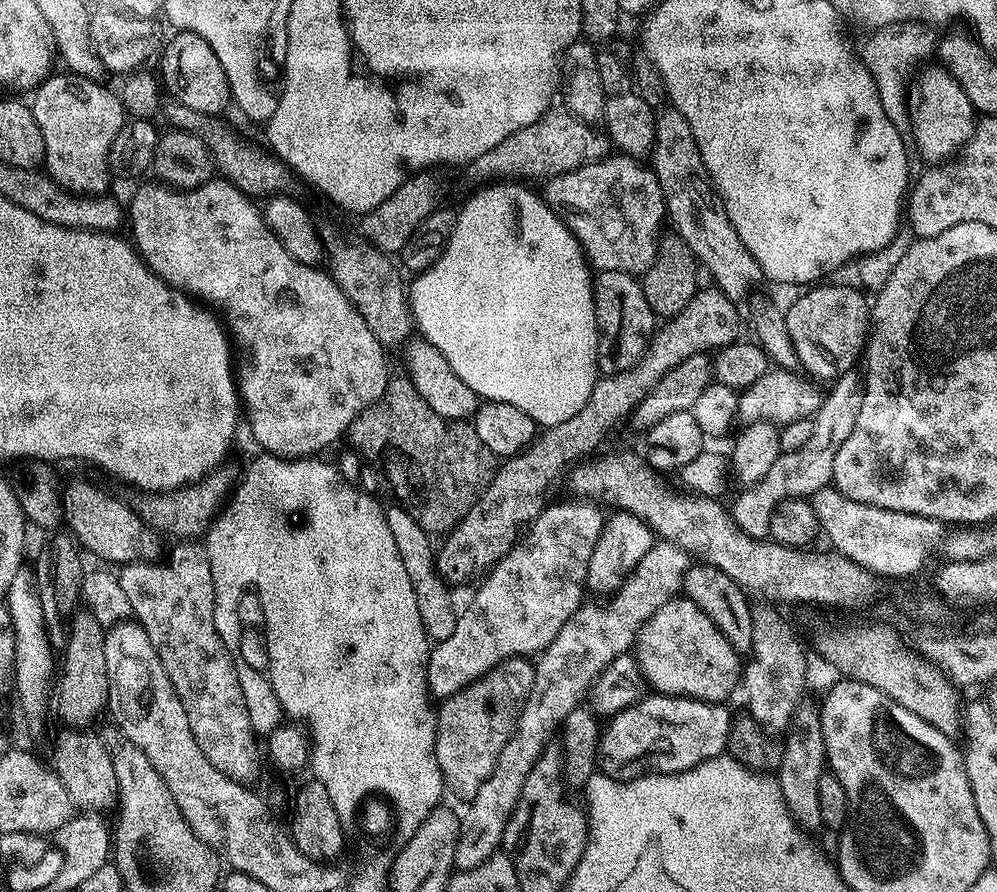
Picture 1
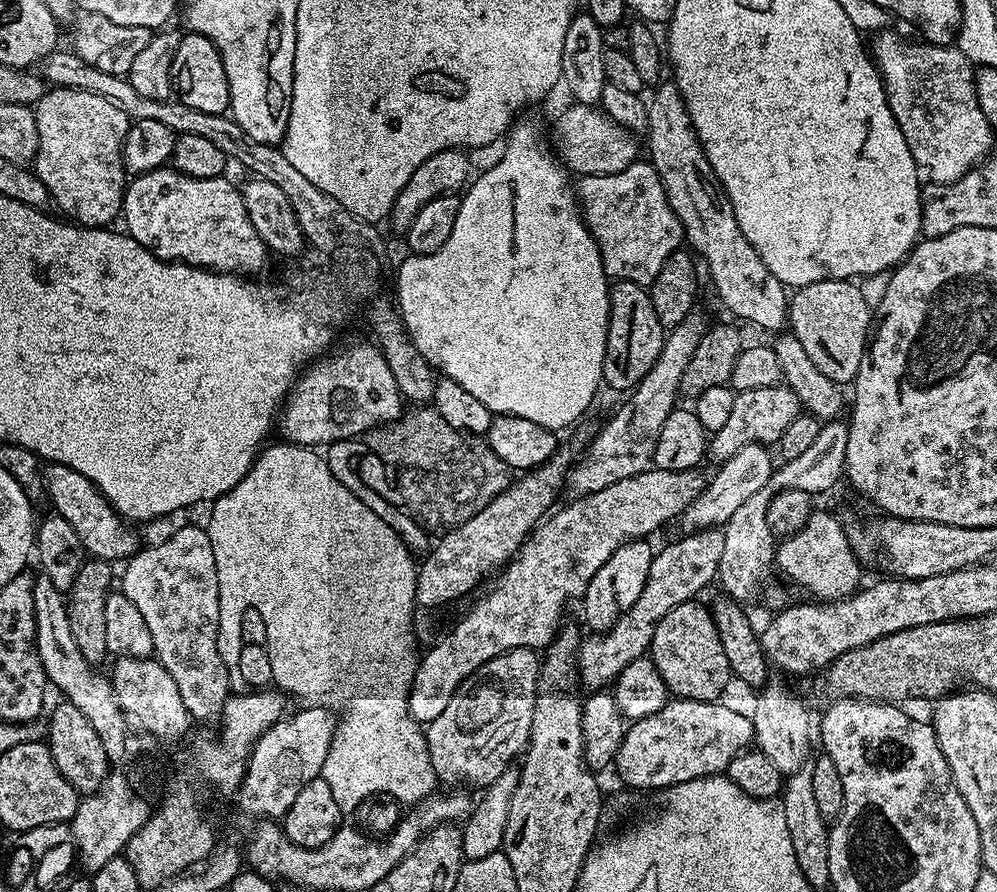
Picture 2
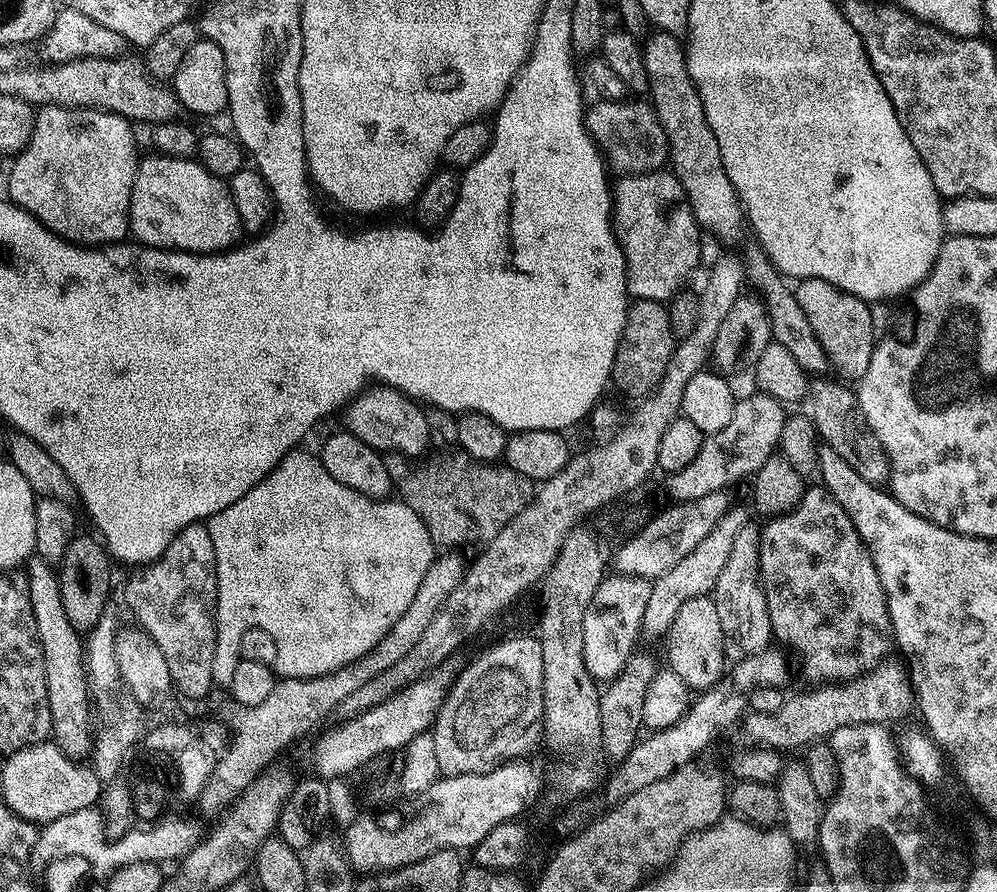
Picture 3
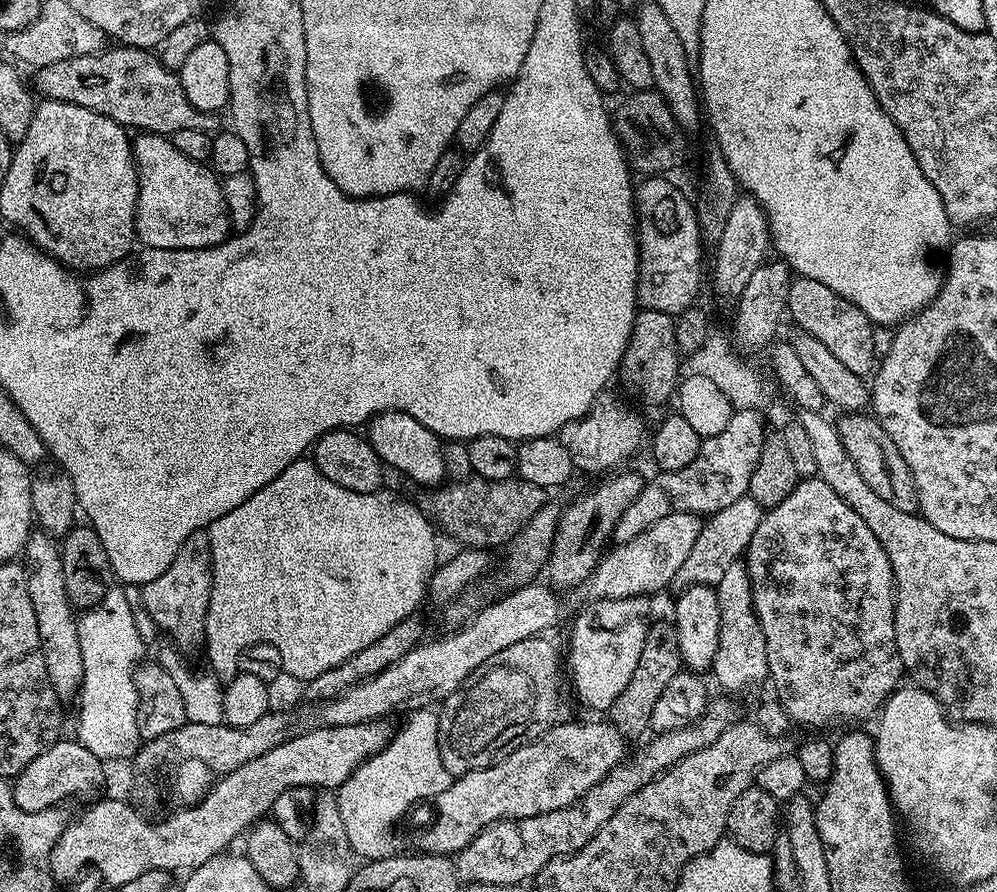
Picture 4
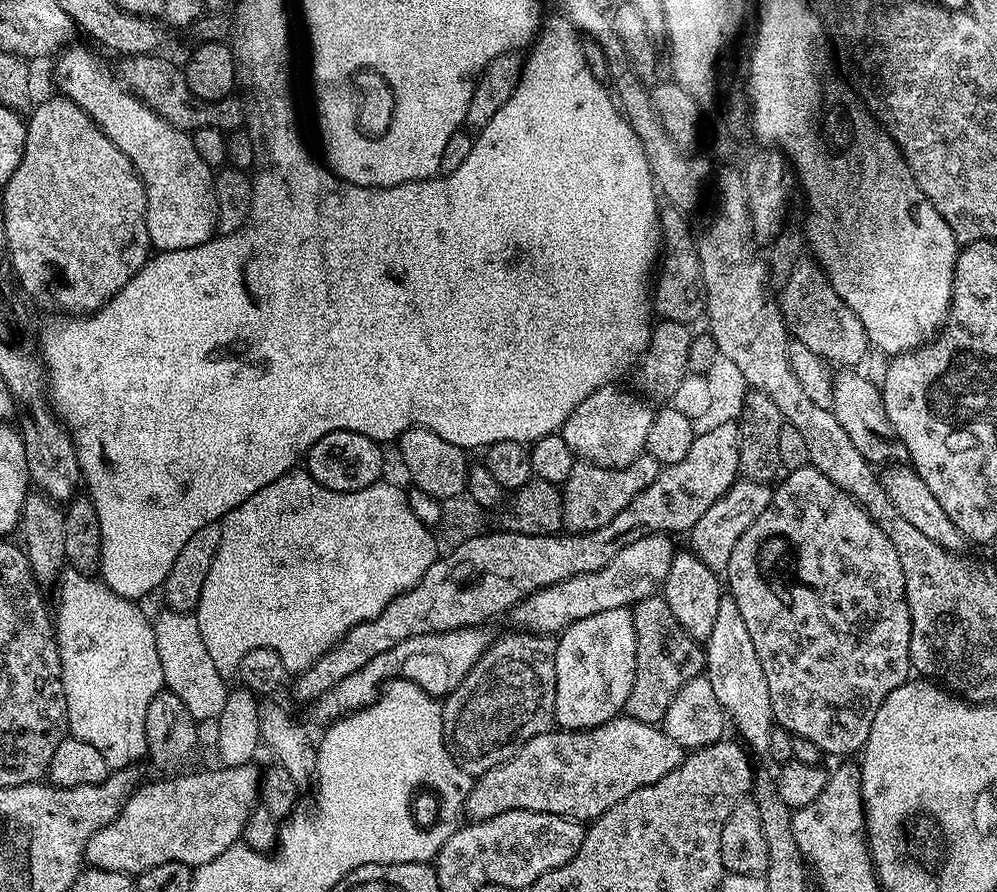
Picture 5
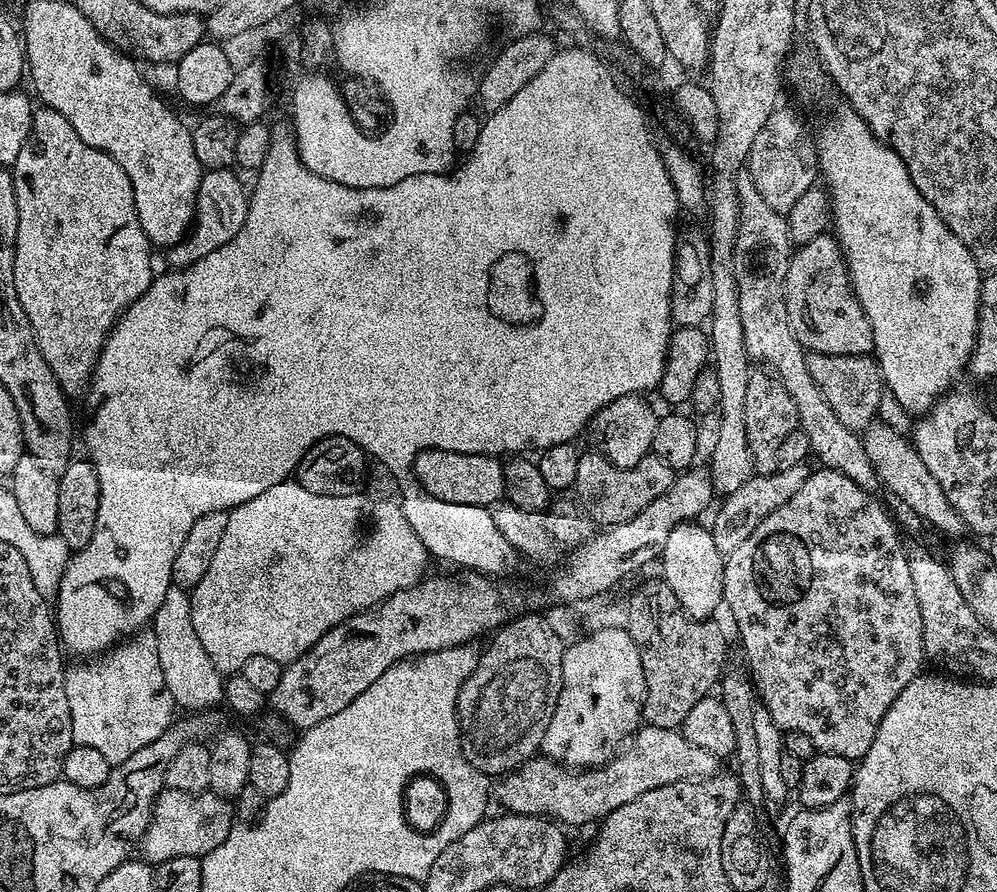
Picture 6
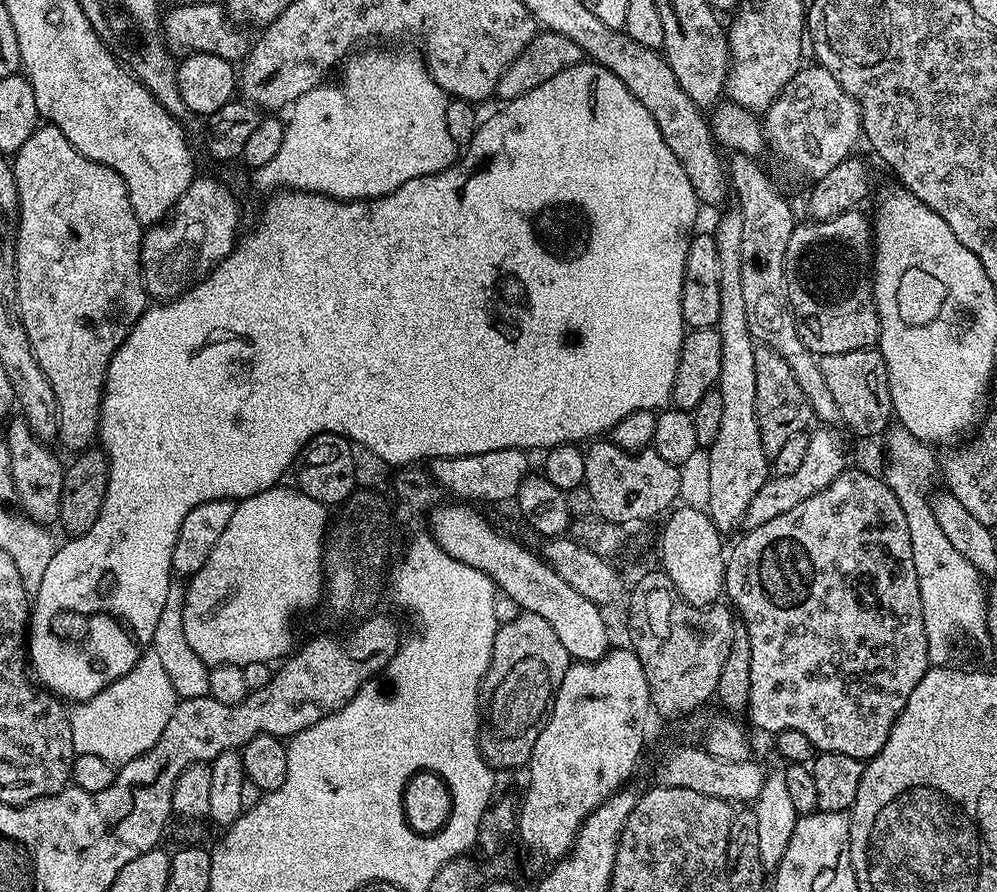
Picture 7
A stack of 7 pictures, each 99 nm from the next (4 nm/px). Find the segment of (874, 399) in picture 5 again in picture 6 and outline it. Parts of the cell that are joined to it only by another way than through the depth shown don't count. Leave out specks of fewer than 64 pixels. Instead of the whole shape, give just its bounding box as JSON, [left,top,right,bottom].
[862,422,966,538]

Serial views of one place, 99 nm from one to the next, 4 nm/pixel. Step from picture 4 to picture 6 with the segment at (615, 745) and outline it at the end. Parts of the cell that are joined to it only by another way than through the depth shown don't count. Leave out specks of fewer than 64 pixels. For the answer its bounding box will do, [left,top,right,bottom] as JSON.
[494,726,722,826]

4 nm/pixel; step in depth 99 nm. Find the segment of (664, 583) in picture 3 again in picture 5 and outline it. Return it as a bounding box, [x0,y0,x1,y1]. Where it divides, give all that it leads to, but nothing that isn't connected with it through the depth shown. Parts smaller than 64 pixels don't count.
[690,478,773,573]

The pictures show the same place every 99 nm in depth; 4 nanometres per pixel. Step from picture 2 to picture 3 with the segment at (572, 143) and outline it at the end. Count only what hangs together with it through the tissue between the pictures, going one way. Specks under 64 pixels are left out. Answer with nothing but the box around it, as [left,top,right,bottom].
[584,99,668,177]

